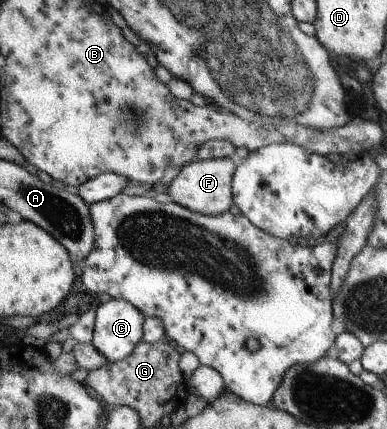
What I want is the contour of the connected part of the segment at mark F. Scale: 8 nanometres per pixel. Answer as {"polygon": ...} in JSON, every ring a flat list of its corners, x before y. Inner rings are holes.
{"polygon":[[235,157,192,161,184,165,182,171,165,189,173,202,197,214,220,215,227,213,233,204,232,182,238,160]]}

